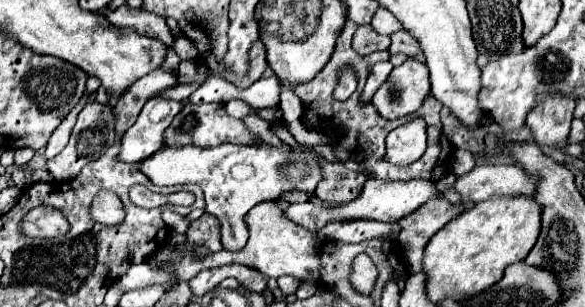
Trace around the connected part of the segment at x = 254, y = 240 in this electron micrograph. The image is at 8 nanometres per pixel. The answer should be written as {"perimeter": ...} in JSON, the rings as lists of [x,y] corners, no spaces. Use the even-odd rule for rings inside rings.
{"perimeter":[[[263,201],[255,209],[251,209],[247,213],[247,225],[249,225],[250,234],[247,248],[238,252],[238,255],[233,251],[207,253],[207,259],[199,259],[199,263],[195,263],[195,259],[187,259],[187,255],[183,255],[183,259],[179,259],[179,275],[183,275],[183,281],[189,281],[195,273],[199,273],[203,269],[211,269],[211,267],[219,267],[219,265],[227,265],[227,263],[239,263],[255,267],[257,271],[261,271],[263,275],[273,277],[273,279],[277,279],[281,275],[291,275],[301,281],[319,283],[321,269],[323,269],[319,237],[315,233],[291,223],[289,219],[283,219],[277,201]]]}

